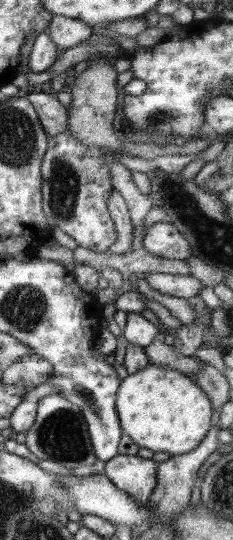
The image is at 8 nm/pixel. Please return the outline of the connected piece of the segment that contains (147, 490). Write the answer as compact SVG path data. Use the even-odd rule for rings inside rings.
M118 454L105 464L103 475L125 491L137 505L146 505L157 488L158 465L139 455Z

